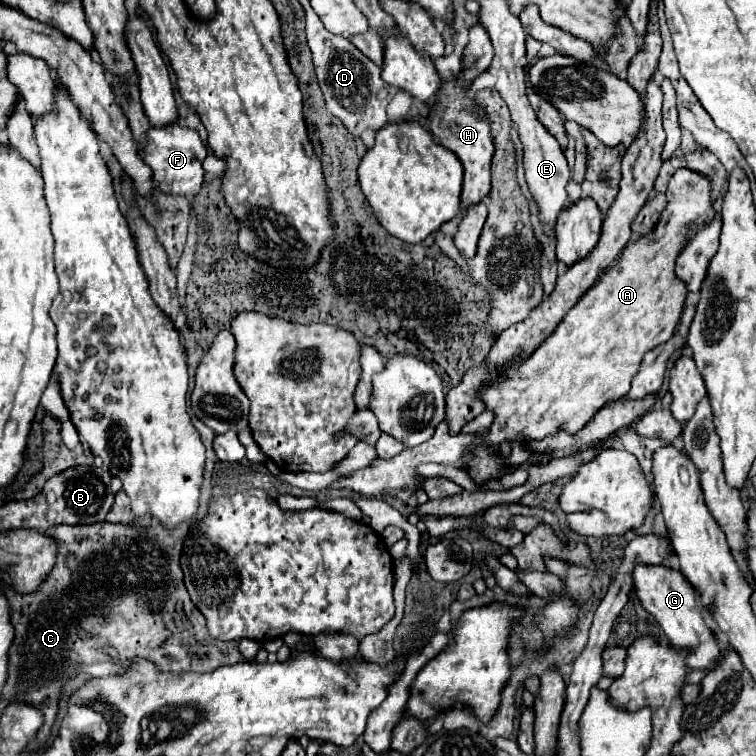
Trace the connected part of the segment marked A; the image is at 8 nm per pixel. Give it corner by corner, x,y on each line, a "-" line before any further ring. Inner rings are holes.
679,168
669,180
667,206
661,212
661,218
655,224
653,232
635,242
629,242
623,248
617,262
611,268
603,270
603,274
599,274
595,284
563,316
555,332
529,358
525,358
517,368
513,368
505,382
497,382
483,390
483,402
495,412
495,422
491,424
485,436
485,446
473,448
475,458
471,462
469,476
477,484
483,484
489,478
499,478
503,472
507,472
507,468
519,468
533,462
541,462
543,458
527,454
527,450
523,448
525,438
541,440
547,434
555,434
559,428
567,430
569,434
581,430
583,424
589,422
601,406
627,394
633,376
639,372
643,356
673,336
687,300
687,284
675,276
673,268
677,262
677,254
689,242
689,232
709,226
715,218
711,188
713,182
707,176
689,168
-
503,440
509,440
513,444
507,464
505,458
499,458
495,454
495,448

